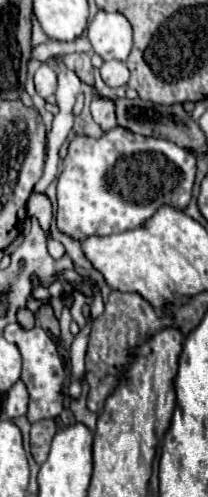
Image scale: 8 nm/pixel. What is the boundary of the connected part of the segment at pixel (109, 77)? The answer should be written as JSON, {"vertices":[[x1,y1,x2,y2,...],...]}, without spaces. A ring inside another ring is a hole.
{"vertices":[[106,61,102,67,100,67,100,75,102,75,102,81,108,85,108,87,122,87,128,83,128,77,130,77,130,71,128,67,122,63,122,61]]}

